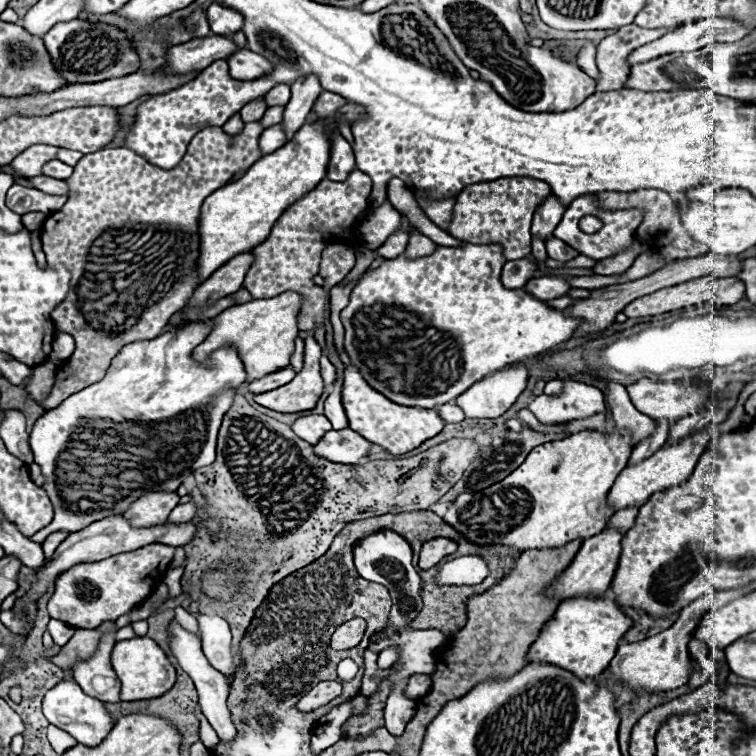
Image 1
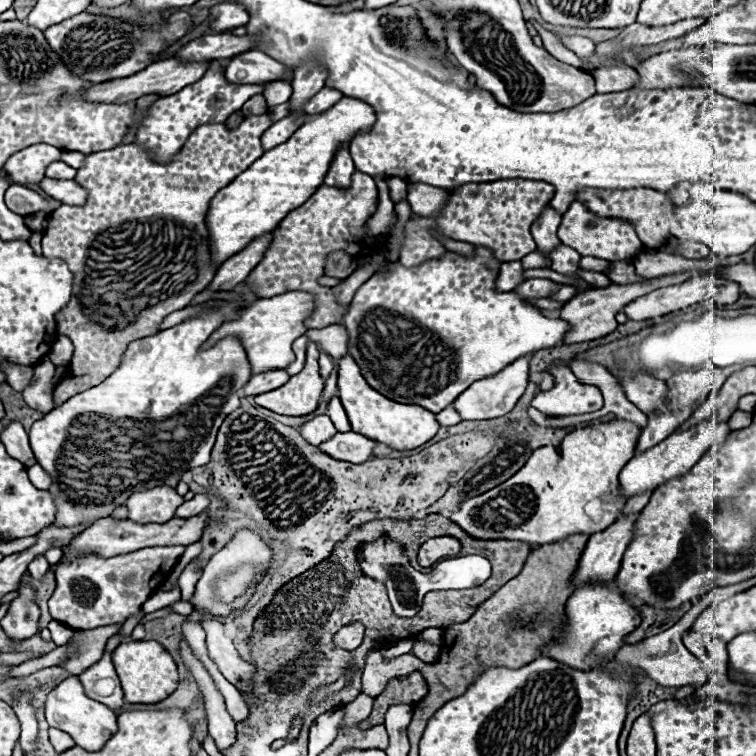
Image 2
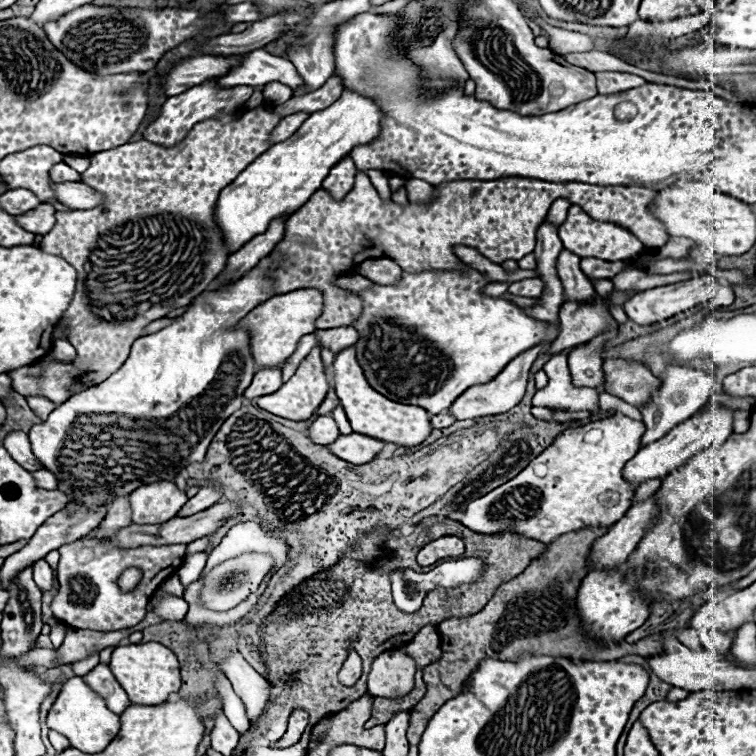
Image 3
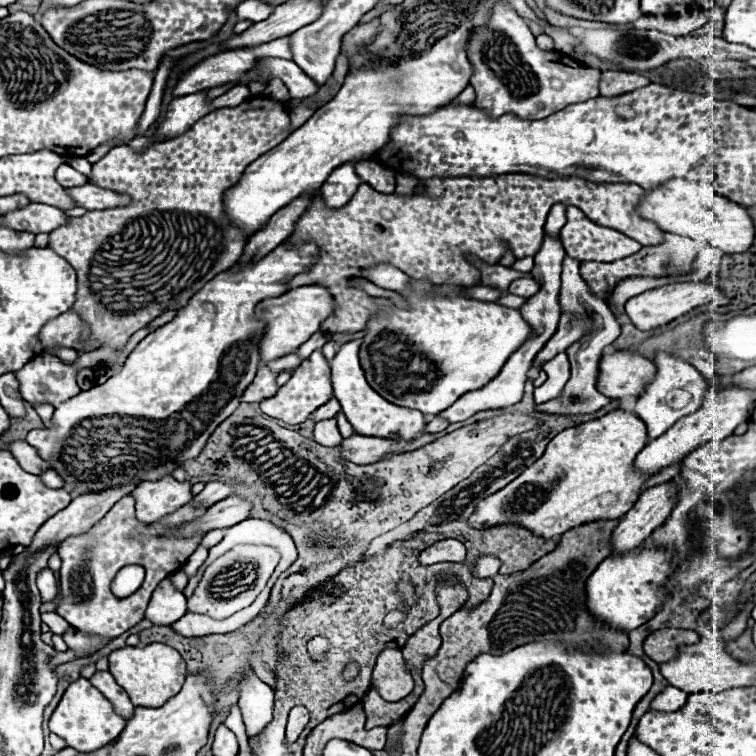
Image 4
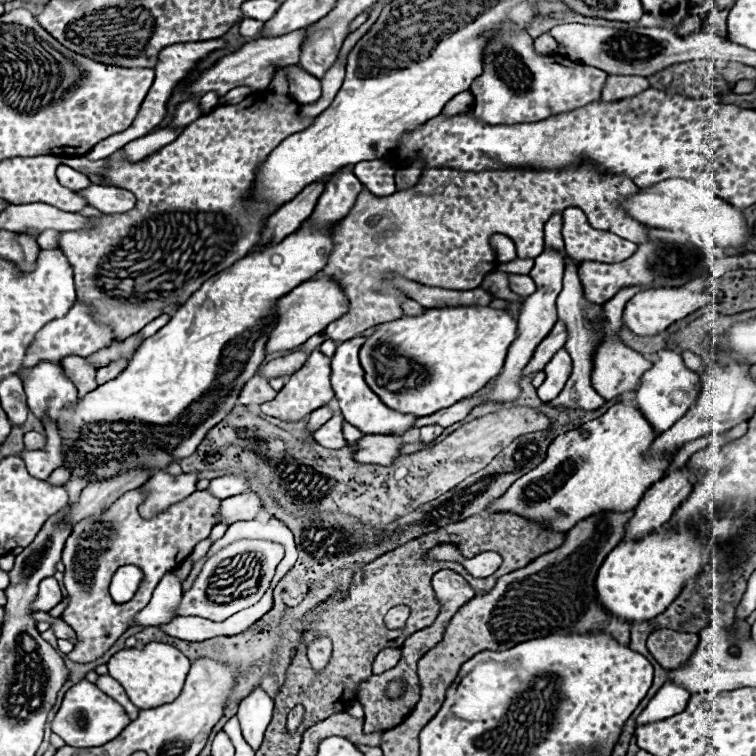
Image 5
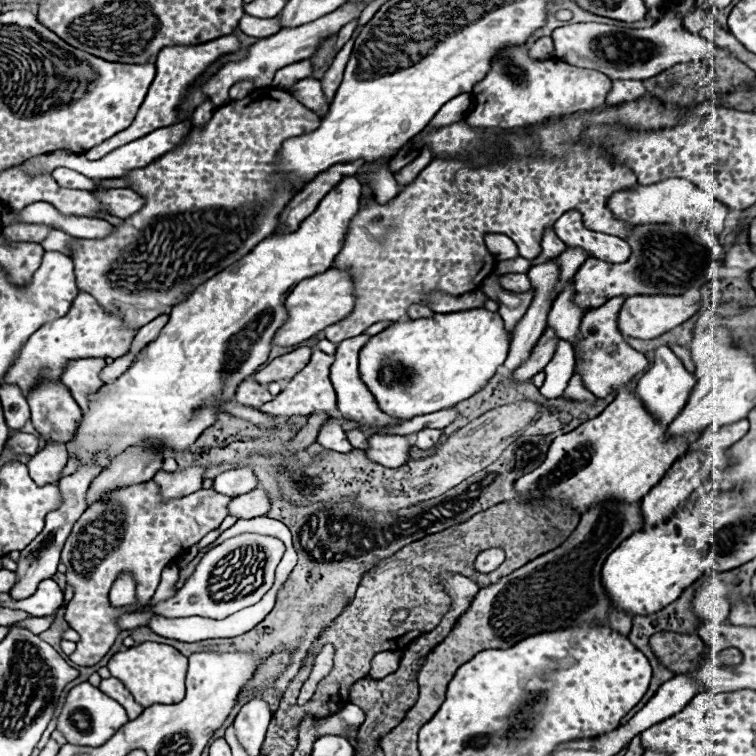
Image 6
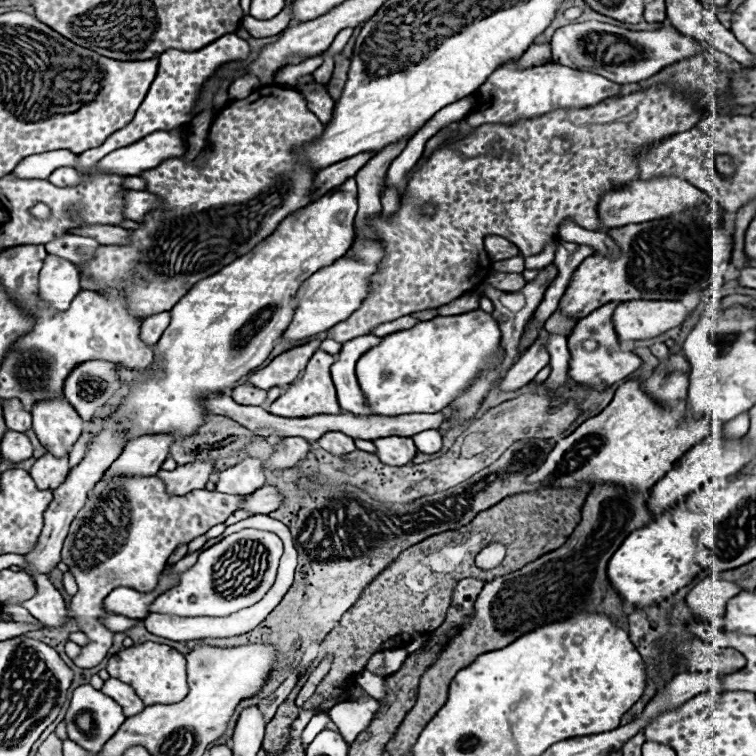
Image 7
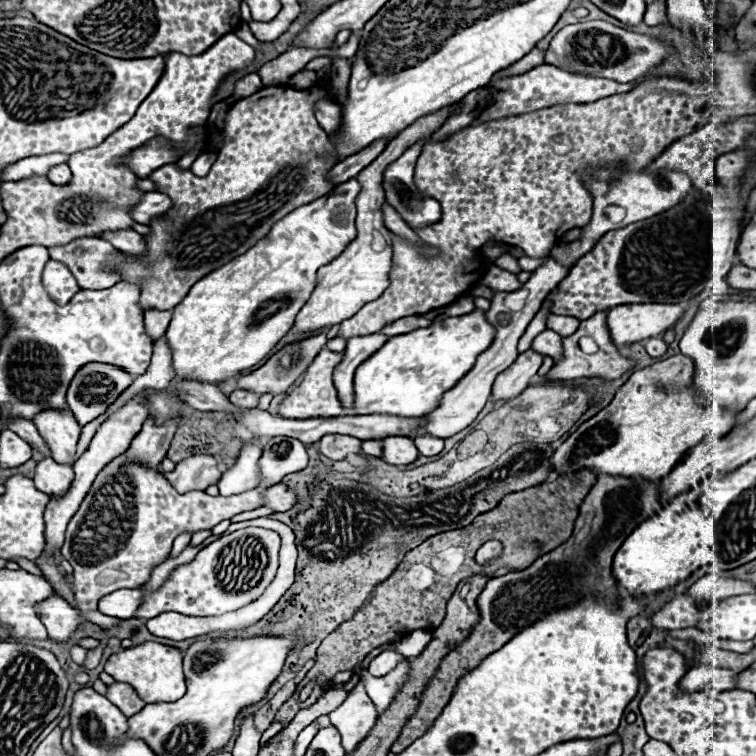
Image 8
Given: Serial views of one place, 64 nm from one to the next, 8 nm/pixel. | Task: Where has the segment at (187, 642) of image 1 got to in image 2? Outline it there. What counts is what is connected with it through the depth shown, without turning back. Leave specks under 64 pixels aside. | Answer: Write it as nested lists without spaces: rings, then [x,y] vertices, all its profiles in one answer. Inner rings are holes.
[[[180,642],[180,654],[182,654],[186,666],[190,668],[190,672],[196,676],[196,682],[204,694],[204,706],[206,706],[206,714],[208,714],[210,736],[214,738],[218,750],[230,748],[236,742],[236,724],[232,722],[232,718],[228,716],[228,712],[224,708],[222,694],[216,690],[210,674],[204,670],[200,660],[194,658],[194,654],[186,642]]]

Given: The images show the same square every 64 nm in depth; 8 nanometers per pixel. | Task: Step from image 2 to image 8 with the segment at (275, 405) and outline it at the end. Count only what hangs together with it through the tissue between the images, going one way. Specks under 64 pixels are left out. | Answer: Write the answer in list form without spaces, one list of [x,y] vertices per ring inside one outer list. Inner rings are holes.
[[[322,348],[316,360],[308,366],[300,386],[296,386],[290,396],[280,404],[280,414],[284,418],[294,418],[294,420],[308,420],[308,418],[336,418],[342,412],[342,404],[338,400],[338,390],[332,380],[332,372],[342,362],[340,352],[332,352],[328,348]]]

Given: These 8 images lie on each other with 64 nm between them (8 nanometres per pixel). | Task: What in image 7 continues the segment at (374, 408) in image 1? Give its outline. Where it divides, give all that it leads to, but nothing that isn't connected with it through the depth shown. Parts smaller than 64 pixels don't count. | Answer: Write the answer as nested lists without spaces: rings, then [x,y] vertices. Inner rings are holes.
[[[368,334],[368,336],[358,336],[348,342],[344,342],[342,352],[338,354],[338,360],[332,364],[332,380],[338,392],[338,402],[340,408],[352,414],[372,414],[366,406],[364,406],[364,398],[362,398],[362,390],[358,388],[356,382],[356,363],[358,359],[368,352],[368,348],[374,348],[376,344],[380,344],[380,336]]]

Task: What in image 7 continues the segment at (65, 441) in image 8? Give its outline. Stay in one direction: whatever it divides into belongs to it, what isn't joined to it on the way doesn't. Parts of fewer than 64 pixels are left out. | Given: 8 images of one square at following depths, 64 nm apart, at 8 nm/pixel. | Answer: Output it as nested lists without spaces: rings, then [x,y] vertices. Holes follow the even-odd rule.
[[[44,400],[32,410],[32,426],[38,440],[54,456],[68,456],[72,444],[80,438],[84,422],[64,400]]]

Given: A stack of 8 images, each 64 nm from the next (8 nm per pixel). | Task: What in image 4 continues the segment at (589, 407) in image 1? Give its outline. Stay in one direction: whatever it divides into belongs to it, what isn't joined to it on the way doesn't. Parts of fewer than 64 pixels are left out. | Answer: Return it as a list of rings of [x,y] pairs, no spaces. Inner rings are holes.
[[[560,352],[556,354],[550,362],[546,362],[542,366],[542,370],[548,374],[548,380],[534,390],[534,400],[536,404],[544,404],[556,396],[560,396],[564,384],[568,382],[570,378],[570,362],[568,362],[568,356],[566,352]]]

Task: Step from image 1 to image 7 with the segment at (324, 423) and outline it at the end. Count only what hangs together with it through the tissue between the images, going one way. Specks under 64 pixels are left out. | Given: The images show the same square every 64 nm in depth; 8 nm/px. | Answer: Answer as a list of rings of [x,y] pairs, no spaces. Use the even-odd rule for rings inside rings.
[[[326,432],[320,440],[318,446],[324,448],[326,452],[334,454],[334,456],[344,456],[356,450],[356,444],[350,436],[344,436],[342,432]]]

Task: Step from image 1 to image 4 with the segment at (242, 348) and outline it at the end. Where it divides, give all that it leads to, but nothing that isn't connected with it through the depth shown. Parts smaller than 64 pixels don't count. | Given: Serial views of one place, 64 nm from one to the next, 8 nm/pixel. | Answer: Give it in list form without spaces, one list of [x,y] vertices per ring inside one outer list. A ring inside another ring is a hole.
[[[308,284],[308,286],[300,286],[300,288],[292,288],[286,294],[278,296],[278,298],[268,298],[264,300],[258,308],[256,314],[260,316],[262,310],[262,320],[268,322],[264,340],[260,342],[260,358],[262,362],[270,362],[276,360],[280,356],[292,354],[294,350],[298,350],[300,344],[304,344],[312,334],[316,334],[320,330],[320,324],[332,316],[334,312],[334,302],[332,302],[332,294],[328,292],[328,288],[320,286],[320,284]]]

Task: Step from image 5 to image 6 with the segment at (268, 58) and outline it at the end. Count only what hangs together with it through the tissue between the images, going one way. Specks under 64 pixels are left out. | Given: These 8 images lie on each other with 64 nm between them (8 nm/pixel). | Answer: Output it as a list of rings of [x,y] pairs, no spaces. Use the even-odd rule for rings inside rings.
[[[344,4],[342,8],[338,8],[336,12],[330,12],[328,16],[322,16],[320,20],[314,20],[312,24],[302,24],[300,28],[284,28],[260,42],[256,42],[254,46],[248,48],[248,54],[244,60],[240,62],[228,62],[224,64],[204,86],[202,90],[210,96],[210,100],[214,102],[214,106],[224,106],[228,102],[228,90],[240,82],[240,80],[250,80],[256,84],[256,88],[264,88],[272,84],[272,78],[276,74],[276,70],[306,60],[308,56],[312,56],[312,52],[316,52],[316,44],[320,44],[320,40],[324,40],[324,36],[334,36],[342,26],[346,26],[348,22],[360,18],[362,10],[368,4]]]

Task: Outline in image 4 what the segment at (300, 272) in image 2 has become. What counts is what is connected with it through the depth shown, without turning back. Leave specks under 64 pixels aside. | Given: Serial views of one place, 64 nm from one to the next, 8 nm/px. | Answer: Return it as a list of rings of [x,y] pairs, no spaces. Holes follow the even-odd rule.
[[[500,174],[492,178],[484,176],[440,176],[440,180],[424,180],[424,192],[420,196],[408,194],[378,194],[372,192],[368,184],[360,184],[356,196],[348,206],[340,210],[328,210],[324,202],[312,202],[308,212],[298,220],[296,234],[290,236],[294,244],[300,240],[316,240],[320,246],[320,260],[312,266],[310,272],[298,274],[292,278],[290,288],[306,286],[306,284],[326,284],[326,288],[332,292],[336,302],[336,312],[328,320],[322,322],[322,332],[328,334],[354,334],[362,332],[372,320],[372,316],[378,314],[378,304],[374,302],[374,296],[368,296],[360,286],[352,286],[354,280],[368,280],[368,268],[372,264],[392,264],[400,268],[404,274],[416,280],[432,280],[432,284],[468,284],[474,286],[476,280],[480,280],[480,270],[466,260],[466,256],[476,256],[486,264],[498,264],[502,254],[506,252],[506,244],[510,244],[516,258],[534,256],[540,250],[540,244],[544,242],[544,222],[550,212],[550,208],[556,204],[574,204],[578,206],[594,224],[602,224],[608,228],[614,228],[618,232],[624,232],[628,238],[640,242],[642,246],[660,244],[662,230],[642,216],[636,214],[636,206],[640,204],[642,196],[646,194],[644,188],[636,184],[592,184],[590,180],[580,180],[576,176],[568,178],[542,178],[532,174]]]

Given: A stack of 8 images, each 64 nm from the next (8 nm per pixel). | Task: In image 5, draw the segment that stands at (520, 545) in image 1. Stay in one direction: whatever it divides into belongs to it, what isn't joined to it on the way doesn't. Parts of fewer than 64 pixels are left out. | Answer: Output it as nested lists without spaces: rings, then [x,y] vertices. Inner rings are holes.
[[[620,400],[600,418],[556,436],[544,462],[516,480],[486,512],[516,512],[546,524],[554,532],[564,532],[584,516],[602,510],[632,510],[672,462],[672,456],[646,458],[656,436],[648,420],[644,420],[644,414],[636,406]]]

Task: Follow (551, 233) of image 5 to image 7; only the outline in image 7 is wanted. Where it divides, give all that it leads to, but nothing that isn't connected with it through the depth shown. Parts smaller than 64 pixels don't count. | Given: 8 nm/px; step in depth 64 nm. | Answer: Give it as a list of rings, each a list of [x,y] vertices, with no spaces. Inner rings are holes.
[[[552,240],[552,242],[548,242],[548,246],[544,248],[544,252],[540,252],[540,254],[536,254],[536,256],[530,256],[528,260],[524,260],[524,262],[526,262],[526,268],[528,268],[528,270],[532,270],[532,268],[544,268],[544,266],[552,264],[556,246],[558,246],[558,240]]]

